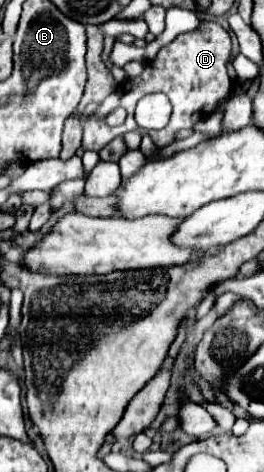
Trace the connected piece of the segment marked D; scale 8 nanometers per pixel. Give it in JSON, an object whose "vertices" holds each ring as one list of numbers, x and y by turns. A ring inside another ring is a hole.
{"vertices":[[203,20,195,30,179,34,171,44,161,48,159,54,149,64,145,64,145,70,137,78,131,78,131,84,121,86,121,96,113,94,111,100,107,98,103,108,99,106,93,116,83,120,83,142,81,142,83,150,97,152,115,136,121,136,129,130,139,130,133,118,133,108,145,94,151,94,151,92,167,94,173,104,173,114,171,114,169,124,163,130,149,130,147,134,153,138,157,146,173,144,177,130,193,128,195,122,201,120,201,114,211,114,217,108,217,104,229,96,233,84,231,84,231,78,227,76,226,64,230,60,231,50,232,42,229,32,221,24,211,22,211,20],[111,102,113,106,109,106],[115,106,123,106,127,110,127,120,123,126,109,128,101,122,101,118,109,114]]}

